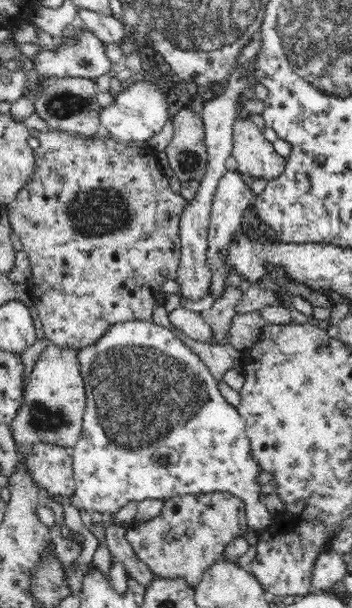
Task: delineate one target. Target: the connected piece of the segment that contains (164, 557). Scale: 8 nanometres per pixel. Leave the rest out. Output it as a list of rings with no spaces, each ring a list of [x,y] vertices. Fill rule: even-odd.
[[[214,491],[166,500],[157,517],[129,524],[125,538],[137,558],[147,564],[157,578],[181,577],[187,586],[194,589],[205,570],[221,558],[227,544],[236,537],[244,536],[246,529],[246,505],[243,500],[229,492]]]

